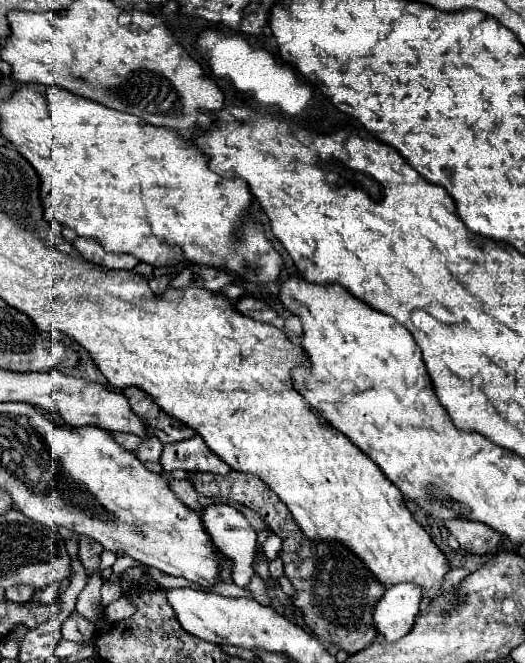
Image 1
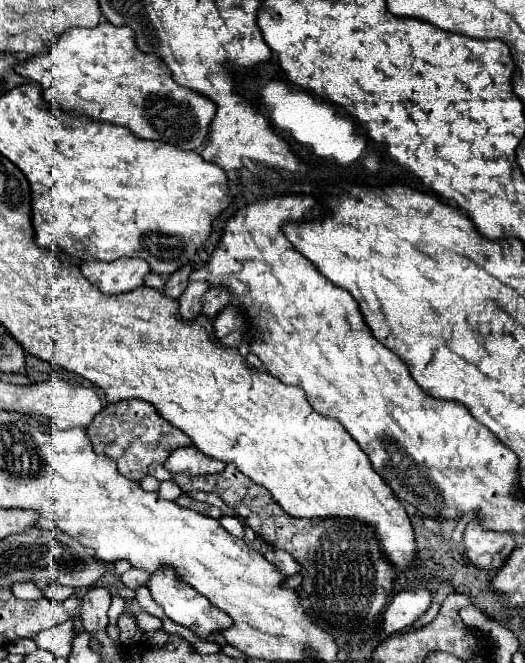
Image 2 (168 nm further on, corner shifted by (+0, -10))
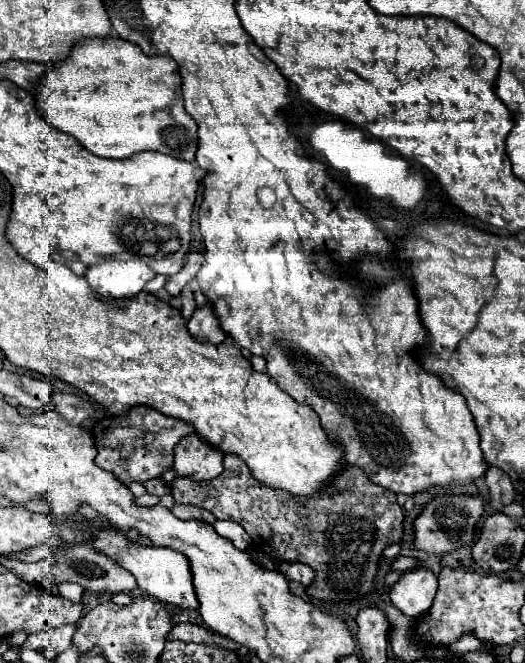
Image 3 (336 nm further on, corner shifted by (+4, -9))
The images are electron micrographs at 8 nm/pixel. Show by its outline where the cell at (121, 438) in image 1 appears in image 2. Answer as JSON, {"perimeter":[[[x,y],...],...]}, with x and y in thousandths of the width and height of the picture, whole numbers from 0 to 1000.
{"perimeter":[[[238,602],[227,608],[204,608],[192,623],[181,626],[177,638],[166,644],[166,656],[177,668],[181,683],[208,686],[223,695],[227,713],[250,725],[269,725],[280,716],[280,704],[288,698],[314,698],[326,680],[337,674],[364,671],[360,659],[318,638],[295,614],[280,605],[265,602]]]}

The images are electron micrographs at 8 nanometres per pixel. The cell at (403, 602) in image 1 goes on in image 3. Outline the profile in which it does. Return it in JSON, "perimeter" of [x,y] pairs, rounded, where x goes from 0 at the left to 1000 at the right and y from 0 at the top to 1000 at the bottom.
{"perimeter":[[[790,857],[764,866],[745,884],[745,908],[779,932],[806,929],[829,902],[832,869],[821,857]]]}

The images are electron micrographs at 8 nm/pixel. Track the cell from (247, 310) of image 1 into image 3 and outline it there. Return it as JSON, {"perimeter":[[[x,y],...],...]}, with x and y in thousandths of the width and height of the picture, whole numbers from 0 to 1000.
{"perimeter":[[[402,459],[375,465],[356,492],[364,498],[364,507],[379,510],[383,516],[417,516],[421,519],[432,510],[432,504],[417,492],[417,480],[410,480],[410,471],[402,468]]]}

